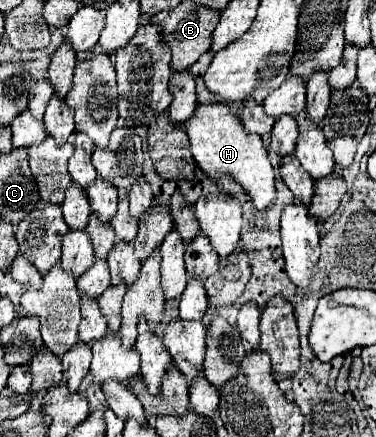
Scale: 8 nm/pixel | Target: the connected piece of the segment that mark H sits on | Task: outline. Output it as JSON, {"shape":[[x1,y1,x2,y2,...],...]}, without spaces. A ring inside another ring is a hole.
{"shape":[[216,103,216,105,198,105,196,113,186,121,186,133,190,137,190,147,194,161,198,167,212,179,218,181,222,177,234,179,254,209,264,211,276,199,276,179,274,169,268,161,266,147,262,145,260,135,248,135,236,115,232,115,230,107]]}

